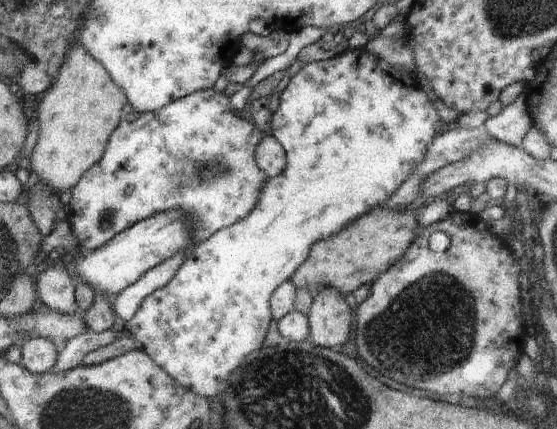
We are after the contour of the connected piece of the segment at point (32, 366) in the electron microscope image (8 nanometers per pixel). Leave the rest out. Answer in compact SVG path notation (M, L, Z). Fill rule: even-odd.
M31 337L22 344L21 366L31 373L46 373L56 364L57 350L51 338Z

